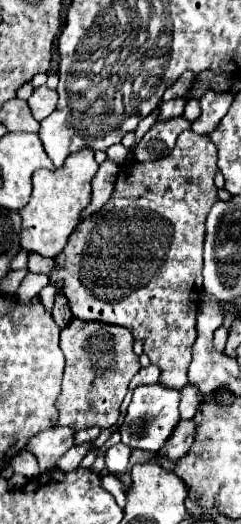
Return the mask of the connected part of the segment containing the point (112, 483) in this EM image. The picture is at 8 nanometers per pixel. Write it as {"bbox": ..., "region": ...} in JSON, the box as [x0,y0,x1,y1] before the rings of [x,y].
{"bbox":[102,474,125,508],"region":[[[112,474],[104,475],[102,478],[102,486],[107,490],[110,494],[115,496],[115,500],[117,500],[117,504],[123,508],[125,506],[125,492],[122,490],[122,483],[119,478]]]}

